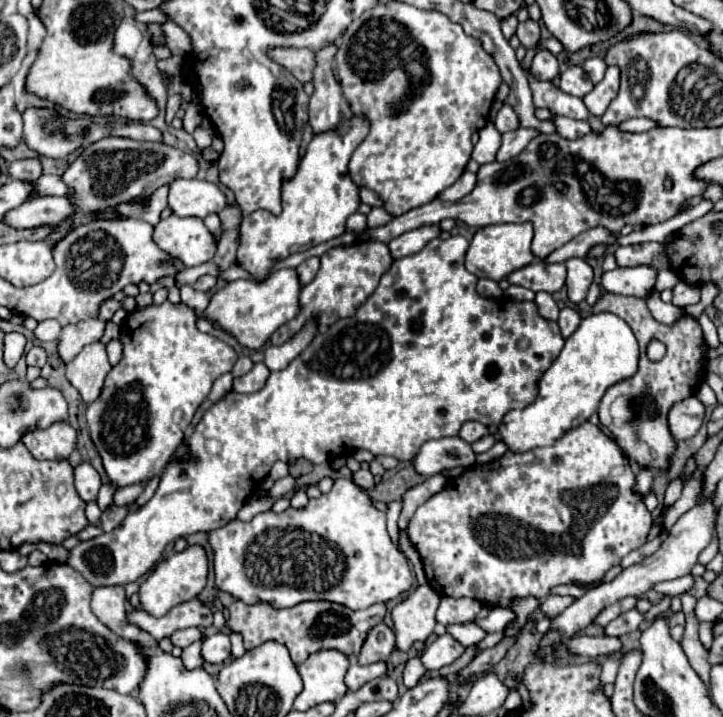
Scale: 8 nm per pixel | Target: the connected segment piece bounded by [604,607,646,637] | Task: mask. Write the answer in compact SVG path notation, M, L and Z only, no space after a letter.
M636 607L622 613L620 617L616 617L614 621L610 621L606 627L604 627L604 633L606 635L614 635L614 637L620 637L620 635L626 635L626 633L634 633L638 631L638 627L646 621L646 615L640 613Z

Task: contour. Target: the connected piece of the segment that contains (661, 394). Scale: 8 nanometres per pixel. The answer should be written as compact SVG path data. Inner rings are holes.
M606 293L598 299L598 303L592 307L594 313L614 313L622 317L634 331L638 345L640 345L640 365L638 373L630 379L624 379L616 385L612 385L602 401L600 401L600 423L614 435L616 443L622 447L624 455L632 459L636 465L644 465L650 469L666 469L668 459L676 449L676 441L670 435L666 415L670 407L676 401L686 399L694 393L698 383L704 377L702 365L704 365L704 353L706 343L702 337L702 329L696 319L690 315L684 315L674 325L662 325L658 323L652 313L646 307L646 301L640 297L626 297L626 295L612 295ZM652 339L662 341L668 347L668 353L662 361L650 361L646 357L646 347Z

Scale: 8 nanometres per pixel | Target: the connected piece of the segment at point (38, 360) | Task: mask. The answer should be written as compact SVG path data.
M32 347L26 355L26 363L28 365L36 365L36 367L44 367L46 363L46 351L42 347Z

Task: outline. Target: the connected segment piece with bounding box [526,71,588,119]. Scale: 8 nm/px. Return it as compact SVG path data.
M526 71L526 75L530 79L528 83L532 89L536 107L550 109L550 113L554 117L564 115L564 117L572 117L572 119L588 119L588 109L580 97L572 97L572 95L560 91L560 87L556 87L554 83L532 79L530 71Z

